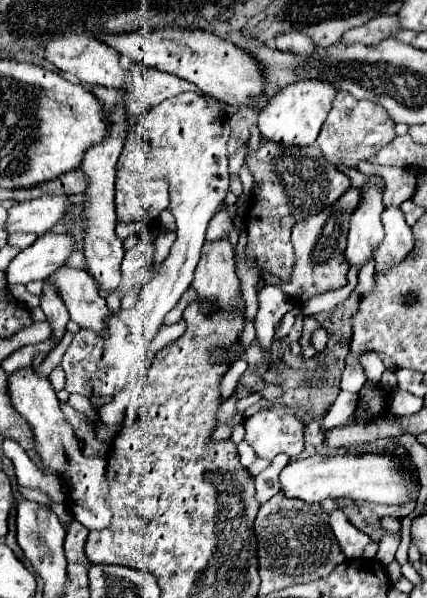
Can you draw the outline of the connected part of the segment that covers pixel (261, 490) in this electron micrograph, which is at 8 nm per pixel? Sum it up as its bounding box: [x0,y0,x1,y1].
[254,454,290,502]

